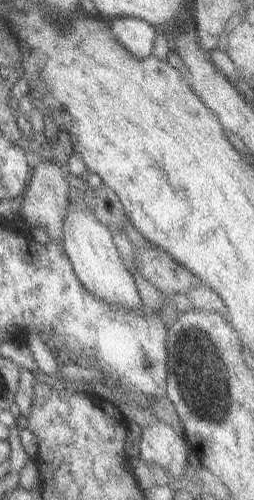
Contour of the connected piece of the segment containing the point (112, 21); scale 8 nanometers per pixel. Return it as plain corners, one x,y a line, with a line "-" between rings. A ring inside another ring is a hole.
115,17
106,19
111,34
135,58
144,59
151,55
151,45
156,32
150,24
138,19

